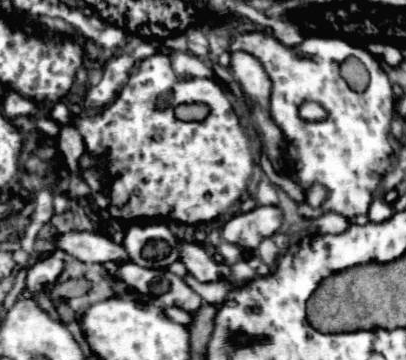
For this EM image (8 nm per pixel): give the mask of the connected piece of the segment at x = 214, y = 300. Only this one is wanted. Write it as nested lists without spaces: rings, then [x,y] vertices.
[[[186,275],[184,281],[202,297],[204,303],[212,303],[212,305],[222,305],[222,303],[226,301],[228,291],[230,291],[230,283],[228,283],[228,281],[200,283],[200,281],[196,281],[192,275]]]

